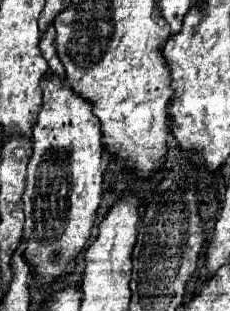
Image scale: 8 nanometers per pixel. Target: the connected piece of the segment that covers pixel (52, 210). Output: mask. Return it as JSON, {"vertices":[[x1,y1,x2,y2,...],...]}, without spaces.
{"vertices":[[44,74,42,82,42,106,38,112,38,122,32,132,32,158,28,162,28,178,24,200,24,238,28,240,28,248,24,252,26,260,36,268,40,282,52,282,56,276,72,272,72,260,82,250,86,240,90,238,90,230,94,226,94,216,102,196,102,132,100,120,96,120,92,112,92,102,82,100,58,74]]}

